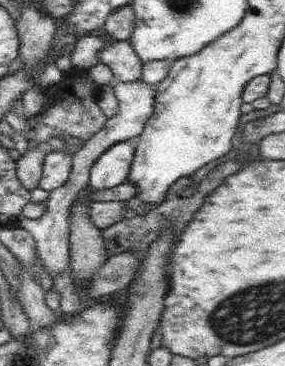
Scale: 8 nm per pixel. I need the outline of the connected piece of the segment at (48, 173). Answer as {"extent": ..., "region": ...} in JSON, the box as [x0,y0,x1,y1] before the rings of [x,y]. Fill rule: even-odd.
{"extent":[39,149,72,192],"region":[[[48,149],[44,156],[43,174],[39,181],[39,187],[51,192],[52,189],[66,183],[71,172],[72,157],[66,149]]]}

